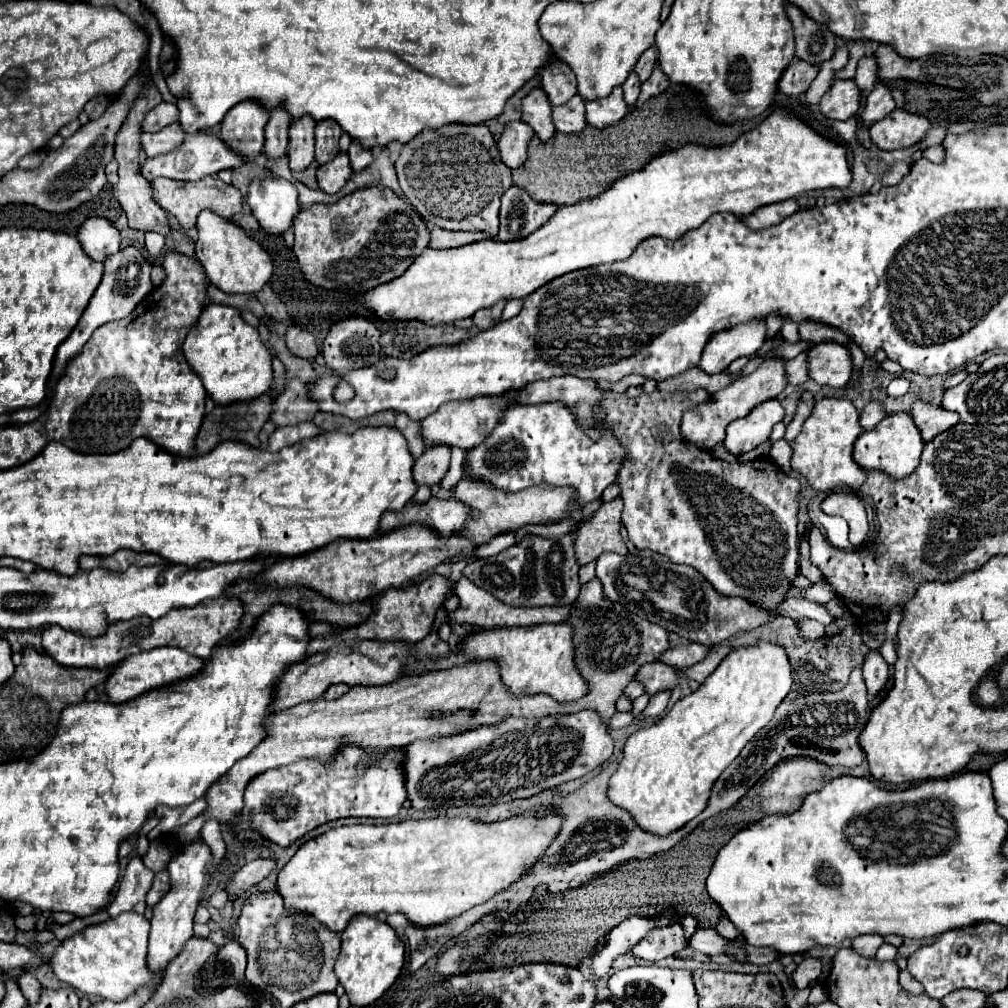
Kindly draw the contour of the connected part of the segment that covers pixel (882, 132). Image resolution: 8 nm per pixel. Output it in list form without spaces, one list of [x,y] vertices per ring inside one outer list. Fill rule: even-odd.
[[[894,109],[884,119],[872,123],[870,137],[878,149],[894,151],[916,145],[930,129],[930,121],[918,113]]]

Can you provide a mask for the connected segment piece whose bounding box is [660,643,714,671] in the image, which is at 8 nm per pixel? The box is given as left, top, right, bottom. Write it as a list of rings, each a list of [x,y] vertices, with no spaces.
[[[690,643],[690,645],[678,645],[674,649],[670,649],[666,655],[662,655],[660,661],[670,663],[672,667],[684,671],[688,667],[692,667],[694,663],[702,661],[714,647],[704,647],[700,643]]]

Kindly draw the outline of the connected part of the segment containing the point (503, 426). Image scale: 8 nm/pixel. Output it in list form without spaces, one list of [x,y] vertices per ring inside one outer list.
[[[542,403],[542,405],[512,405],[500,419],[496,431],[466,453],[464,465],[474,477],[494,483],[502,491],[522,491],[532,485],[548,483],[552,487],[574,487],[578,503],[586,505],[600,499],[602,491],[614,483],[618,463],[628,453],[610,431],[600,441],[592,441],[582,433],[574,415],[564,403]]]

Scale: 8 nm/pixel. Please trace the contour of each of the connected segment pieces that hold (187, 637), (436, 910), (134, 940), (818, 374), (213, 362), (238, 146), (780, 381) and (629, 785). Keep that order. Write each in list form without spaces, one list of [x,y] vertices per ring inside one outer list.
[[[218,597],[218,599],[206,599],[206,603],[200,603],[198,607],[192,607],[192,609],[188,607],[174,609],[160,619],[134,617],[128,621],[116,621],[108,625],[104,635],[98,635],[98,637],[84,637],[54,625],[42,633],[42,645],[46,653],[50,653],[60,665],[88,667],[88,669],[106,669],[106,667],[118,665],[128,655],[136,655],[142,649],[148,651],[160,645],[180,647],[190,655],[208,659],[214,643],[220,643],[222,639],[226,639],[226,635],[232,635],[240,627],[242,615],[244,615],[244,605],[238,597],[228,597],[228,599]]]
[[[536,807],[536,817],[512,817],[490,825],[460,817],[438,817],[422,821],[408,819],[388,825],[336,827],[298,847],[294,857],[278,873],[276,891],[284,899],[288,911],[300,911],[336,933],[340,933],[354,915],[378,915],[382,911],[402,911],[416,925],[438,925],[508,889],[510,883],[542,855],[550,839],[558,833],[558,827],[560,817],[542,807]]]
[[[122,913],[64,939],[48,963],[60,981],[70,983],[74,989],[86,995],[96,995],[110,1001],[126,1001],[140,987],[158,987],[162,979],[158,973],[150,971],[146,963],[148,931],[150,923],[144,915]]]
[[[820,343],[810,349],[810,379],[820,385],[844,387],[852,377],[852,357],[844,345]]]
[[[204,307],[194,331],[186,337],[186,359],[198,375],[202,375],[202,383],[216,403],[230,403],[230,399],[254,399],[270,389],[272,353],[262,343],[258,329],[248,325],[236,307]]]
[[[240,101],[226,113],[220,137],[246,159],[254,159],[264,147],[264,127],[268,117],[270,111],[258,101]]]
[[[768,357],[764,359],[754,373],[750,373],[748,377],[740,377],[734,379],[734,383],[718,393],[714,393],[710,397],[710,403],[702,405],[702,407],[694,407],[690,411],[684,413],[682,417],[682,435],[696,443],[698,447],[706,447],[712,449],[716,443],[720,443],[726,435],[726,425],[738,417],[744,417],[746,413],[750,413],[750,409],[754,409],[758,403],[762,403],[764,399],[772,399],[778,397],[784,387],[788,385],[788,375],[786,375],[786,359],[784,357]]]
[[[756,643],[752,647],[734,649],[718,669],[700,685],[698,691],[680,699],[668,715],[664,715],[652,727],[640,729],[628,737],[624,745],[624,759],[618,765],[618,771],[610,779],[608,795],[620,807],[626,807],[638,819],[638,825],[646,827],[646,831],[668,835],[678,827],[684,827],[690,819],[694,819],[710,797],[710,789],[720,773],[740,755],[744,745],[772,719],[776,707],[788,695],[792,687],[790,663],[786,651],[772,643]]]

